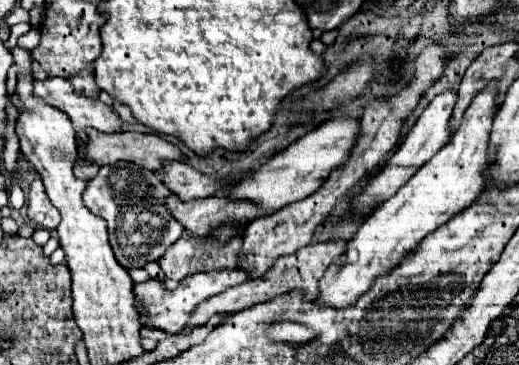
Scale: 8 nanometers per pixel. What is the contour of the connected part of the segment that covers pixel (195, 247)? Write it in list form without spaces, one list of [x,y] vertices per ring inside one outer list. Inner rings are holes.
[[[183,236],[179,238],[173,246],[167,248],[167,252],[159,258],[159,266],[163,270],[163,286],[167,290],[173,290],[179,286],[179,282],[185,276],[197,274],[197,272],[211,272],[211,270],[225,270],[225,268],[235,268],[237,266],[237,252],[241,250],[241,238],[233,238],[231,242],[227,242],[225,246],[213,244],[207,238],[197,238],[197,236]]]

